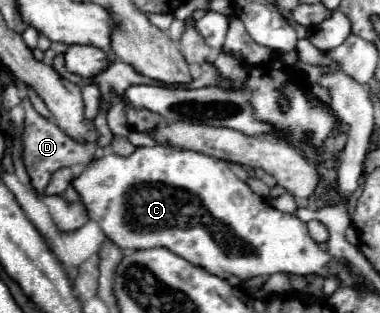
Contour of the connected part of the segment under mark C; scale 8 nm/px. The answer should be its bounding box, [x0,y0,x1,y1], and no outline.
[72,146,364,286]

